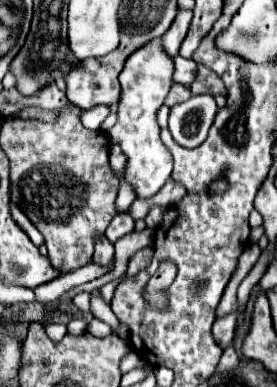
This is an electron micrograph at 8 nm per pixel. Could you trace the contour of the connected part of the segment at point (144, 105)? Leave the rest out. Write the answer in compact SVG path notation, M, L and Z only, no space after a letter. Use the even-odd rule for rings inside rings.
M161 38L147 42L137 48L125 62L125 68L119 74L121 96L117 102L117 122L111 130L107 130L107 138L111 144L119 144L123 154L129 158L125 180L133 184L137 198L151 198L157 194L163 184L169 180L173 170L171 152L161 142L161 128L157 124L157 110L165 102L169 88L173 86L173 58L163 50Z

